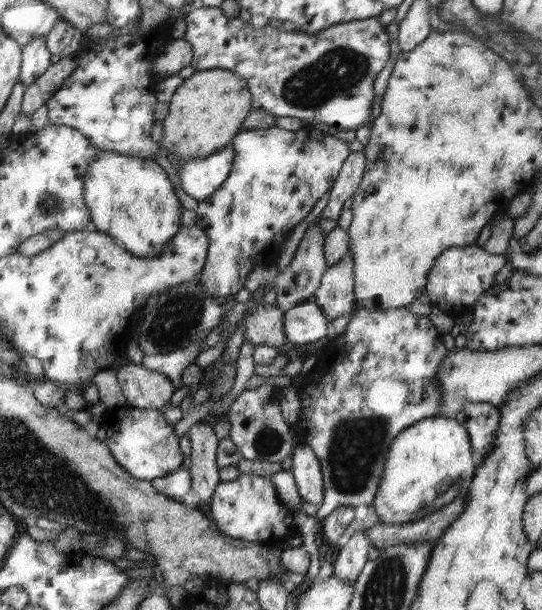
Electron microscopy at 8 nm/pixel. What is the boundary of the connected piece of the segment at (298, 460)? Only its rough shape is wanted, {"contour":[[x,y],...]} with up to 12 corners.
{"contour":[[297,442],[291,472],[304,502],[321,504],[325,474],[311,446]]}

